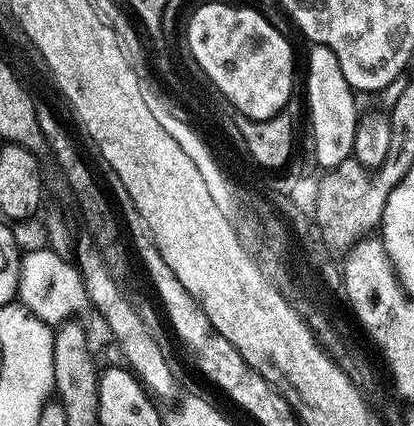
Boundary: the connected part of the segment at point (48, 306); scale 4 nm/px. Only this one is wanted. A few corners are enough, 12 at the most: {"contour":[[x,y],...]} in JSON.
{"contour":[[23,253],[19,303],[49,326],[89,307],[81,269]]}

